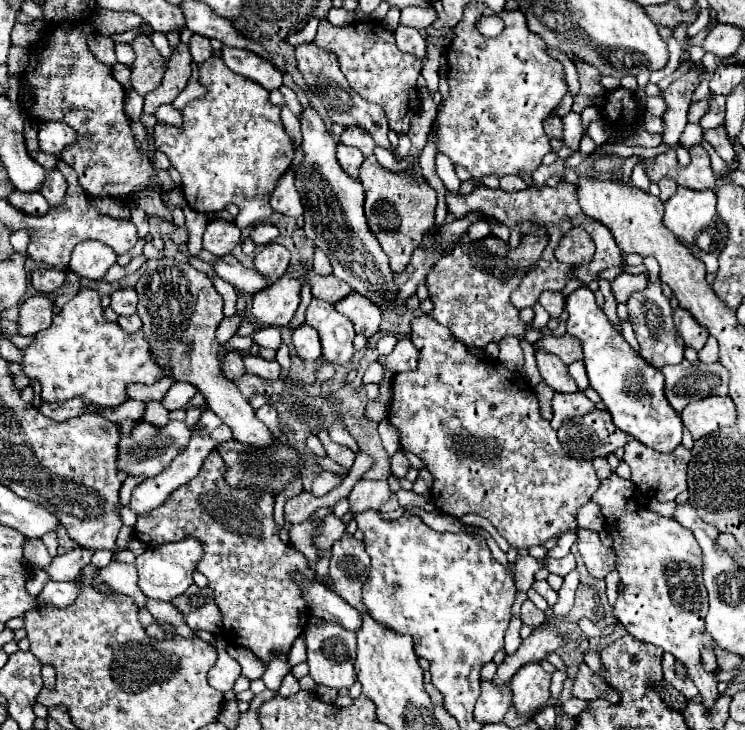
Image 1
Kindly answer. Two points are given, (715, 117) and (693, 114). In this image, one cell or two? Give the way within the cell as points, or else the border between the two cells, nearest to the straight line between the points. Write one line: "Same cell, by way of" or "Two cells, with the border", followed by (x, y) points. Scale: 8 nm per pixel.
Two cells, with the border (699, 123), (699, 121), (706, 115), (706, 112), (708, 111), (711, 95)

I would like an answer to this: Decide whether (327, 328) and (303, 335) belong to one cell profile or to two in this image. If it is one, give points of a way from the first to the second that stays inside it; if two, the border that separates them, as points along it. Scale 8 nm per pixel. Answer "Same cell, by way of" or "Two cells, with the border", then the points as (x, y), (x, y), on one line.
Two cells, with the border (305, 323), (308, 323), (310, 326), (312, 326), (312, 328), (315, 328), (318, 331), (318, 334), (320, 335), (323, 356), (322, 360)

